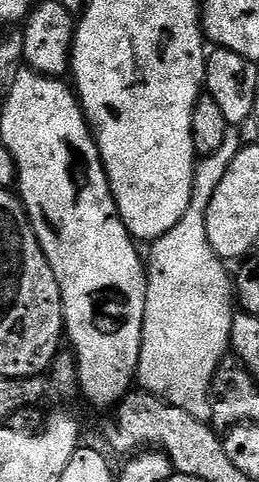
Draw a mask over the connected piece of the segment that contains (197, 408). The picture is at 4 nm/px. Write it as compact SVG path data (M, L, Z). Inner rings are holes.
M231 130L228 138L224 138L224 146L220 146L220 150L216 150L216 154L201 157L197 161L194 169L194 193L188 202L188 210L184 210L184 218L180 218L180 222L176 222L176 226L172 226L172 230L168 230L168 234L164 234L159 240L153 241L149 245L150 256L148 252L148 271L146 273L146 301L144 302L144 330L142 331L142 350L140 352L140 362L138 363L137 383L141 385L147 392L151 392L154 396L159 396L161 400L166 400L172 406L180 406L180 410L188 410L188 414L192 414L192 418L197 420L209 421L210 406L212 403L212 389L214 387L214 375L220 366L222 357L227 355L230 348L230 331L232 330L232 322L236 315L236 292L232 287L232 276L226 273L227 265L213 252L212 246L208 240L208 208L212 203L212 196L216 192L216 188L223 181L224 174L228 171L228 166L232 165L232 160L236 158L240 149L238 142L238 132Z

